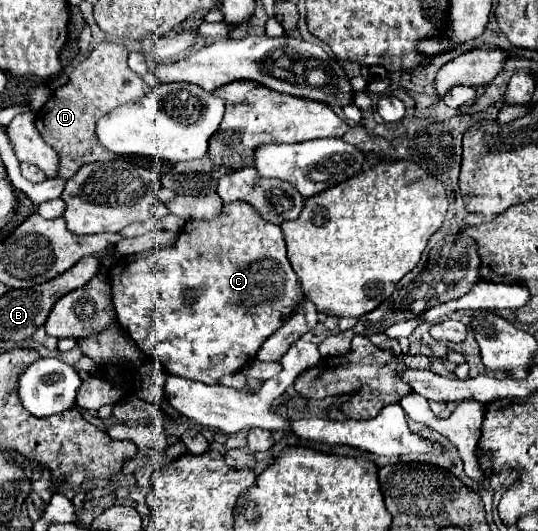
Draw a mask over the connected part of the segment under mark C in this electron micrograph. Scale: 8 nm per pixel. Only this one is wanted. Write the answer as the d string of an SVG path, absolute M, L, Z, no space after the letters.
M231 203L223 207L223 213L213 219L213 221L187 221L183 227L183 233L179 235L177 243L167 247L167 249L151 249L145 253L135 253L129 257L121 257L115 267L111 267L109 271L109 281L111 281L111 289L113 289L113 305L115 305L115 313L117 313L117 321L121 327L125 327L127 335L137 343L137 347L141 351L145 351L150 358L154 358L158 363L163 363L165 369L171 375L179 375L179 377L187 377L187 379L195 379L201 383L217 383L223 375L231 375L239 369L243 369L247 365L247 361L253 361L257 349L263 345L263 341L281 325L281 321L293 313L293 309L297 307L297 303L303 299L303 291L299 285L299 279L295 277L289 259L285 257L285 241L283 241L283 231L279 225L273 225L269 221L263 221L255 209L251 209L251 205L247 203Z

